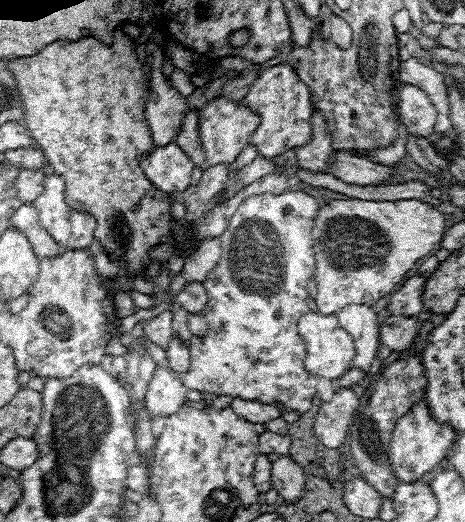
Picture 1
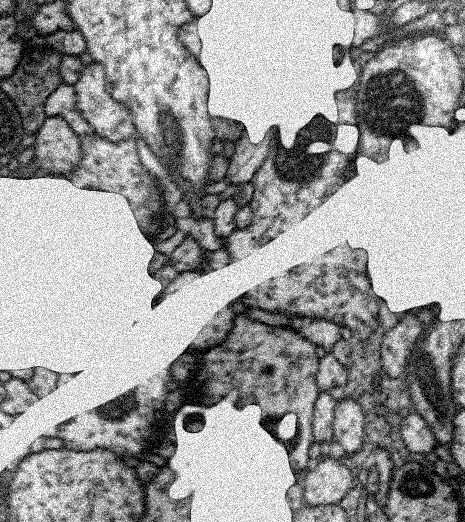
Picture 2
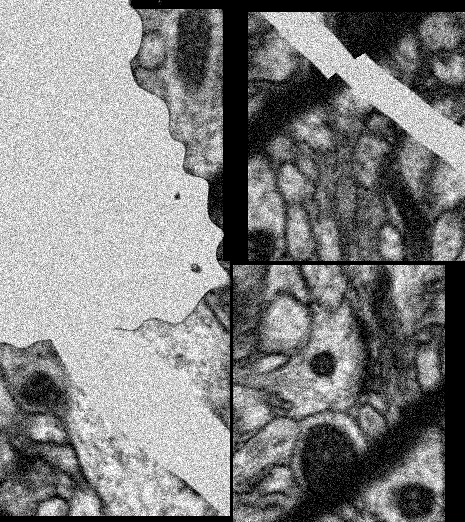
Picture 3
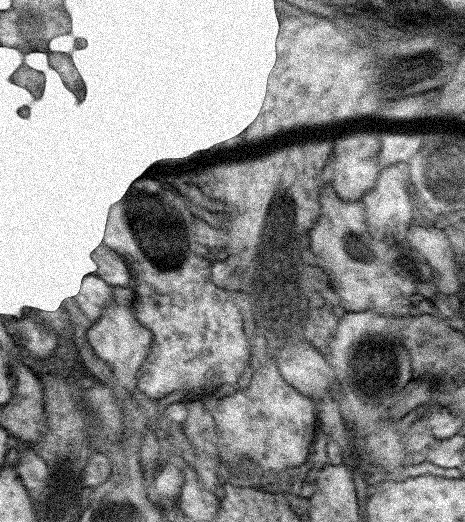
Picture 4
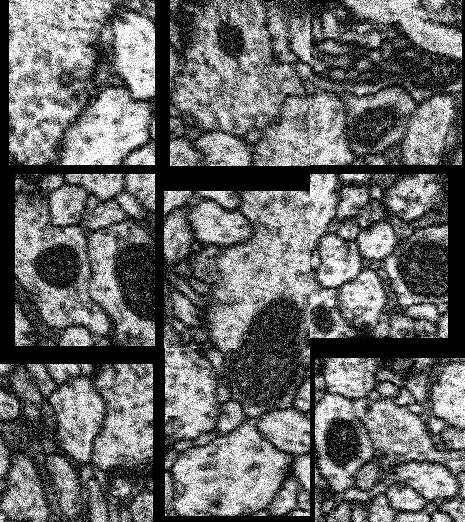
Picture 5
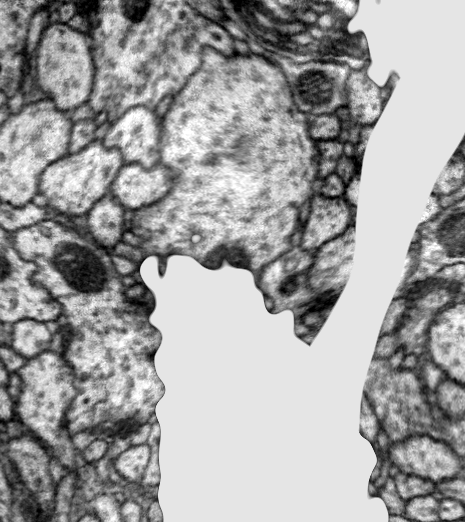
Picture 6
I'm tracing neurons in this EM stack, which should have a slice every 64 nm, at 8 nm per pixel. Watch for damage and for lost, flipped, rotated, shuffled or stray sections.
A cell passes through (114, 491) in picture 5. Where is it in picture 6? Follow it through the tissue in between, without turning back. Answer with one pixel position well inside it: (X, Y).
(95, 451)

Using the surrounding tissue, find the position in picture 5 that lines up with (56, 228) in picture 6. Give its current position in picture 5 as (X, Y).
(126, 229)

